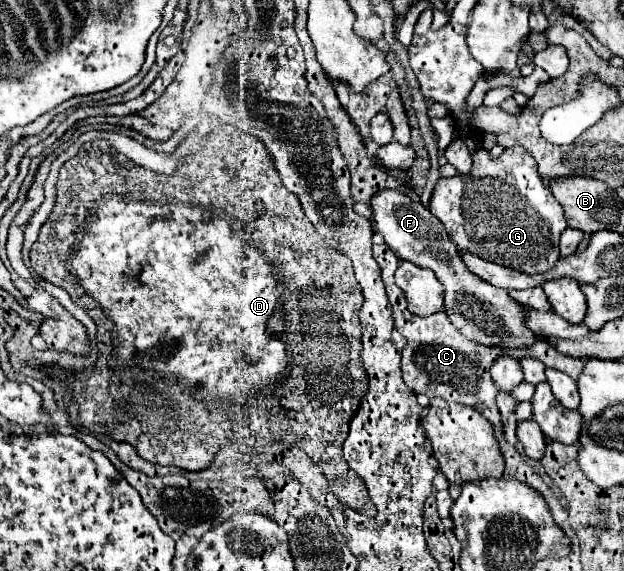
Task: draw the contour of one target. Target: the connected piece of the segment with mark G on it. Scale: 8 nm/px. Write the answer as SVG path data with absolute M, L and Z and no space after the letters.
M513 146L495 160L485 148L475 148L471 158L473 166L469 174L439 178L429 200L429 210L445 224L451 240L465 252L471 252L487 262L497 262L501 266L517 268L529 274L545 272L545 268L551 268L553 260L559 258L559 236L567 228L567 220L561 204L557 204L549 188L539 178L533 157L522 146Z

